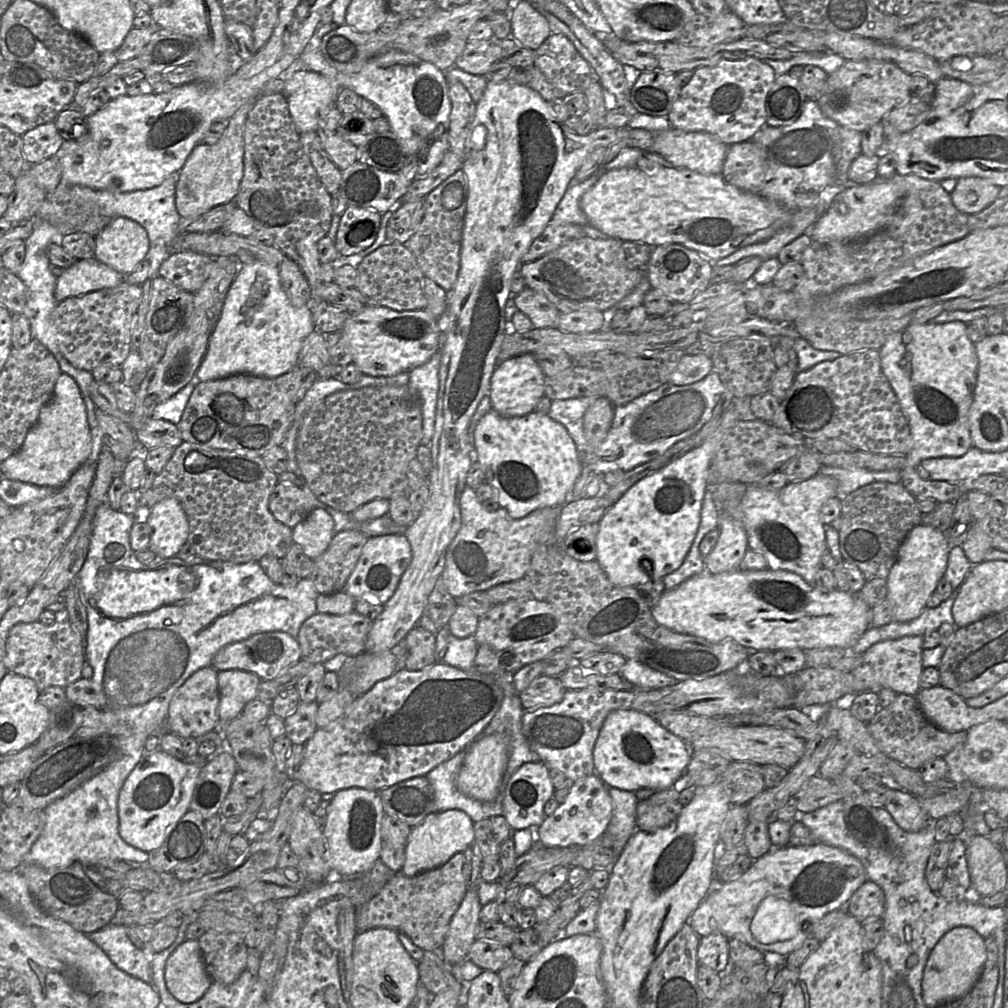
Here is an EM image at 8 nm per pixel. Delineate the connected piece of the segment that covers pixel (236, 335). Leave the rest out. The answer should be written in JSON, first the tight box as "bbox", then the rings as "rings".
{"bbox":[196,260,315,382],"rings":[[[261,260],[240,264],[228,290],[222,312],[209,338],[206,354],[196,372],[199,382],[222,379],[236,374],[276,378],[298,364],[298,357],[307,336],[315,330],[310,308],[295,307],[288,299],[279,276],[279,267]]]}

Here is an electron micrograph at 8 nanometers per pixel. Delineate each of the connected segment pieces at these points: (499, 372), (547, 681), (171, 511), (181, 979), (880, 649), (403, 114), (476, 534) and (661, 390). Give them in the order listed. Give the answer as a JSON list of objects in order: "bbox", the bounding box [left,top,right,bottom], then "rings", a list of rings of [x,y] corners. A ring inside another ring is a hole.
[{"bbox":[489,353,545,417],"rings":[[[526,353],[499,362],[489,389],[492,409],[505,417],[517,417],[535,411],[536,405],[545,394],[545,375],[533,354]]]},{"bbox":[519,675,566,711],"rings":[[[541,675],[521,693],[519,698],[525,711],[559,703],[566,692],[559,676]]]},{"bbox":[144,498,189,559],"rings":[[[165,498],[144,516],[150,527],[149,549],[159,559],[176,556],[189,535],[188,519],[180,502],[175,498]]]},{"bbox":[165,940,212,1003],"rings":[[[186,940],[168,957],[165,982],[172,996],[182,1003],[198,1001],[212,984],[198,940]]]},{"bbox":[851,636,924,696],"rings":[[[905,636],[899,639],[878,642],[868,648],[863,654],[863,663],[851,671],[853,675],[853,692],[855,694],[864,691],[879,692],[882,688],[890,688],[897,694],[916,696],[919,692],[920,676],[924,669],[922,664],[923,636]]]},{"bbox":[298,38,451,176],"rings":[[[315,38],[306,45],[298,61],[308,70],[333,79],[341,88],[350,88],[360,97],[376,104],[388,120],[391,131],[397,135],[405,155],[416,157],[418,176],[433,171],[450,150],[448,133],[451,102],[448,80],[445,72],[432,63],[411,53],[387,50],[369,59],[359,72],[345,74],[325,59]]]},{"bbox":[441,486,557,599],"rings":[[[466,486],[460,497],[460,512],[461,527],[448,546],[445,567],[441,574],[441,581],[446,590],[455,599],[475,591],[485,592],[495,585],[525,577],[536,547],[543,543],[547,543],[548,547],[557,543],[555,541],[556,507],[540,508],[523,518],[514,519],[501,507],[493,512],[487,511],[479,502],[476,491]]]},{"bbox":[547,371,724,474],"rings":[[[715,371],[689,385],[665,383],[625,405],[615,406],[611,427],[597,448],[589,445],[583,421],[587,408],[599,396],[551,400],[547,414],[565,426],[577,447],[582,466],[588,466],[596,474],[606,474],[615,469],[627,472],[659,457],[677,442],[696,434],[711,419],[723,392],[724,386]]]}]

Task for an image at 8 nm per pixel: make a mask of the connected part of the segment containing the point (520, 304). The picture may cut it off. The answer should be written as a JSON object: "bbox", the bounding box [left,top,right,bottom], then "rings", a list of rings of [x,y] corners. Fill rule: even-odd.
{"bbox":[511,287,560,328],"rings":[[[526,287],[519,294],[511,297],[518,310],[529,317],[533,328],[557,328],[560,312],[544,294]]]}

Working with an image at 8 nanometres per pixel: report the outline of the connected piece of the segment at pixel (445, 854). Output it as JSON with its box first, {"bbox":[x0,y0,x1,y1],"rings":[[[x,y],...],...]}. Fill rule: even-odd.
{"bbox":[401,809,474,877],"rings":[[[451,809],[432,813],[421,824],[411,829],[401,872],[412,877],[442,866],[456,853],[464,852],[474,840],[474,822],[462,810]]]}

